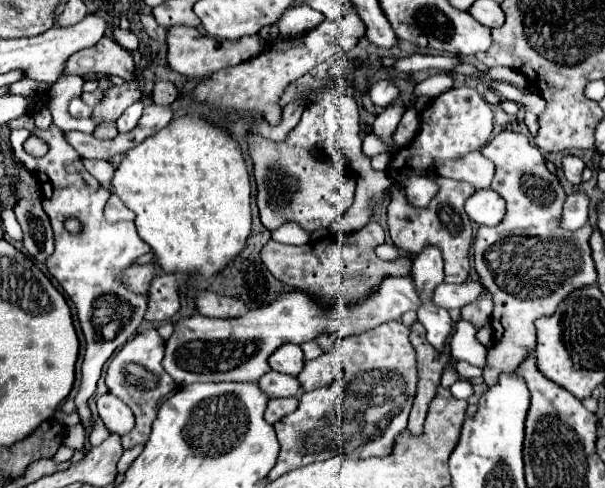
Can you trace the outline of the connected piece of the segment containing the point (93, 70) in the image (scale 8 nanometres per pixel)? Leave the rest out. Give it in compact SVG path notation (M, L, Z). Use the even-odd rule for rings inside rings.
M103 37L97 45L71 55L67 63L69 75L119 75L125 81L135 79L135 61L113 37Z

